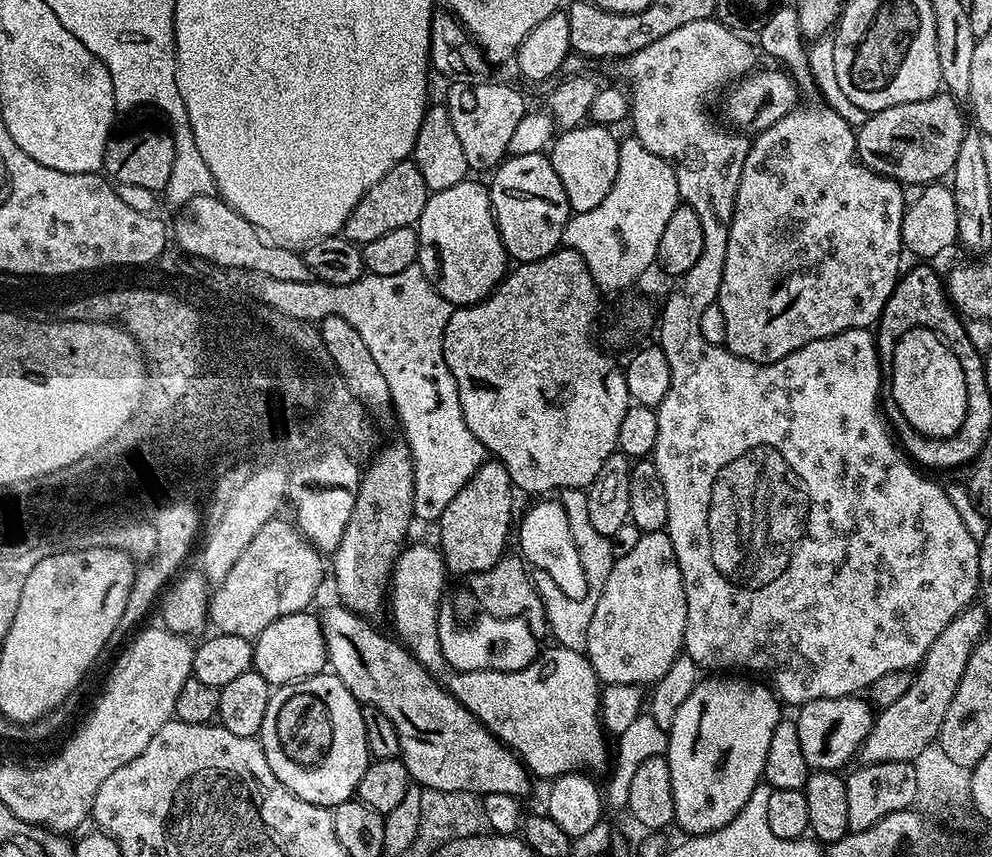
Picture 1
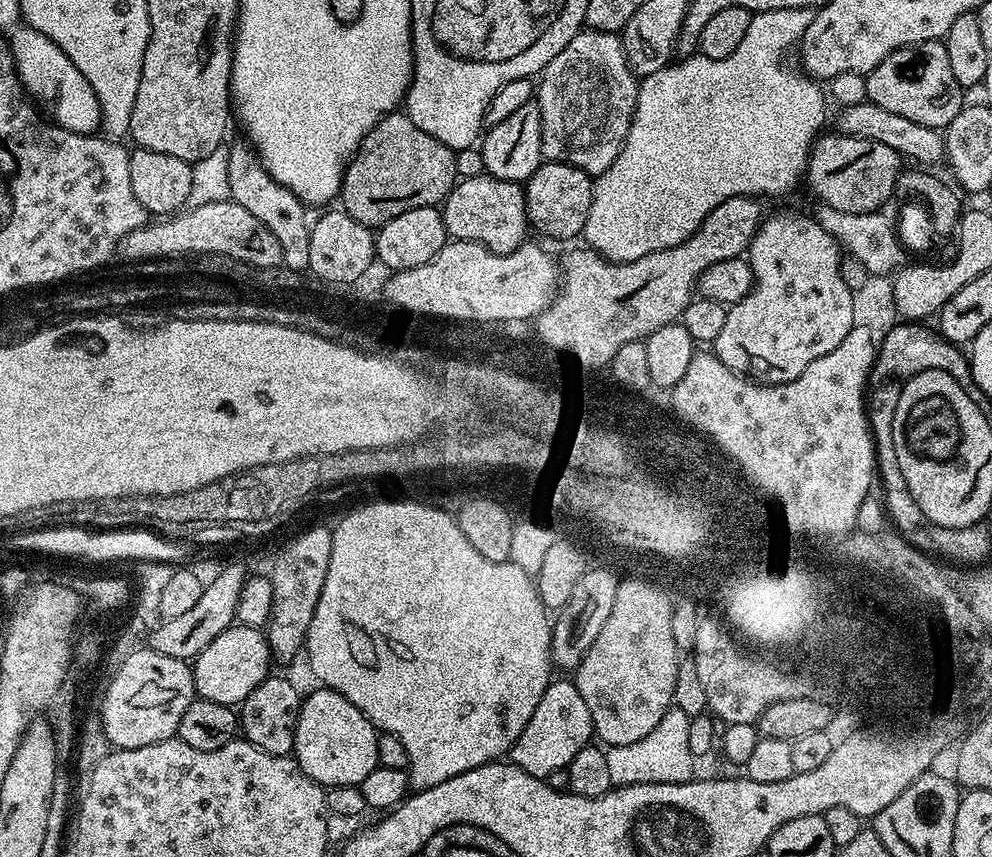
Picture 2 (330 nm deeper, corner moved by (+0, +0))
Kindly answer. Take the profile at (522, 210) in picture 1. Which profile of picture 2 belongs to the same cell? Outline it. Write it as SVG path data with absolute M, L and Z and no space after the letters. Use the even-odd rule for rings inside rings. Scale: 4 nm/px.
M487 174L460 180L442 205L444 225L452 240L469 240L505 256L518 250L530 232L524 188L514 180L499 180Z

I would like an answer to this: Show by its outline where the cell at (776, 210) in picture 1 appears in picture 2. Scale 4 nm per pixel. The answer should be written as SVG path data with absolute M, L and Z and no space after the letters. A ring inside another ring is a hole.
M776 212L773 216L765 215L760 221L760 227L752 235L752 243L749 244L746 253L748 265L752 267L752 289L748 291L746 298L729 307L726 322L722 325L722 334L718 334L714 345L717 358L735 372L743 372L752 378L763 378L769 384L783 384L786 380L798 378L798 374L802 374L802 370L806 370L806 366L810 366L814 358L822 358L822 354L830 354L830 350L834 350L834 346L838 346L838 342L842 342L842 338L846 338L846 334L850 334L850 330L855 325L854 288L852 284L850 286L844 281L844 272L840 269L840 254L842 255L842 247L839 241L829 234L827 227L821 221L819 224L818 221L811 220L800 212Z

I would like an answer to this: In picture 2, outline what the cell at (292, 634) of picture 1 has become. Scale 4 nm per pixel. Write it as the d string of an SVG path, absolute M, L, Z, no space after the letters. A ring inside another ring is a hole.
M243 623L222 630L206 650L202 650L194 661L196 673L196 694L201 700L218 702L229 706L239 705L270 675L268 668L274 664L271 649L268 646L267 635L259 627L248 627Z

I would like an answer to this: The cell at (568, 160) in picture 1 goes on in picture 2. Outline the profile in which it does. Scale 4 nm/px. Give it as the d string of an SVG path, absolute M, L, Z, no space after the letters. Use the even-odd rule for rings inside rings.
M541 163L539 170L528 179L524 188L524 200L528 204L531 227L535 231L537 228L544 236L553 236L556 240L579 237L590 214L593 183L593 177L572 164Z

